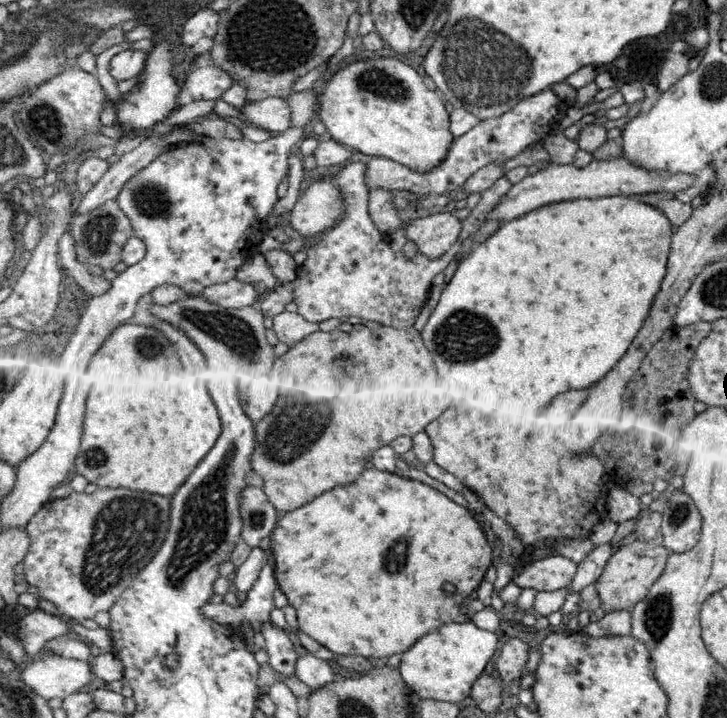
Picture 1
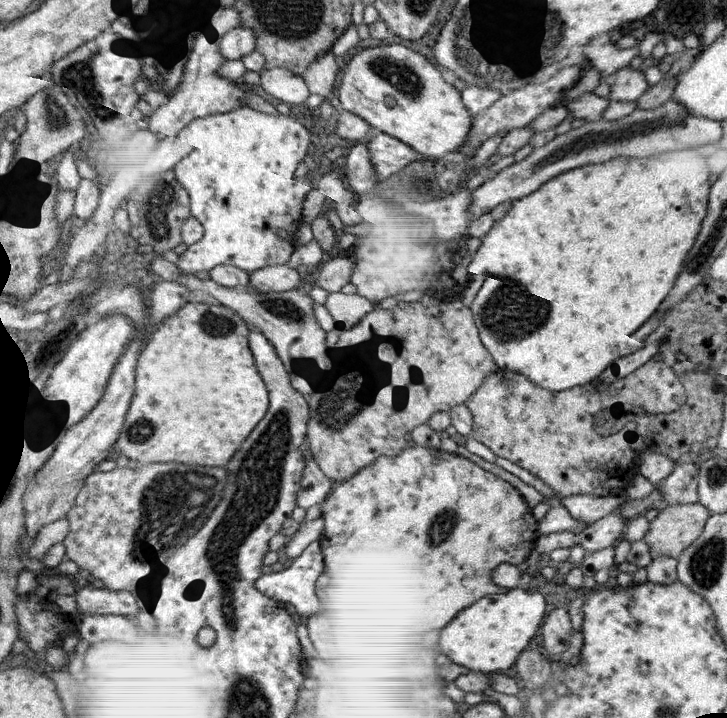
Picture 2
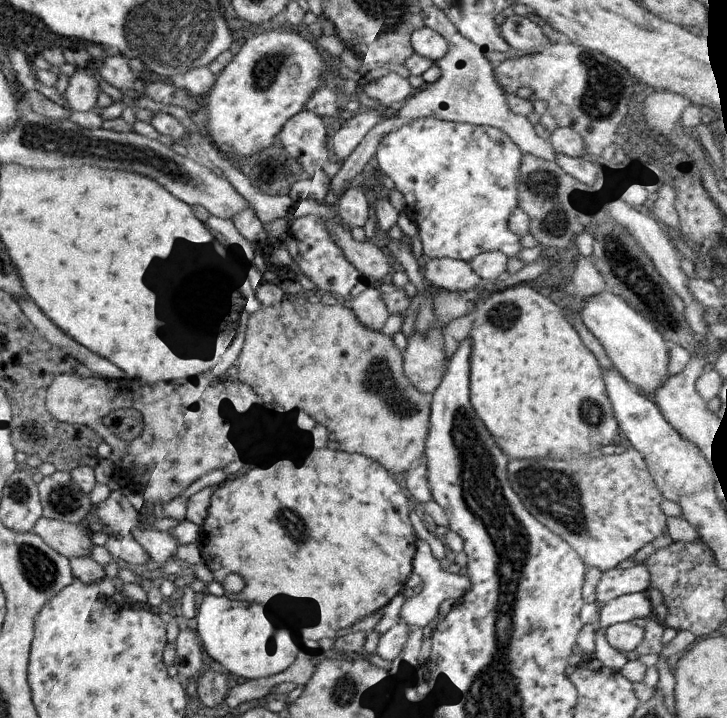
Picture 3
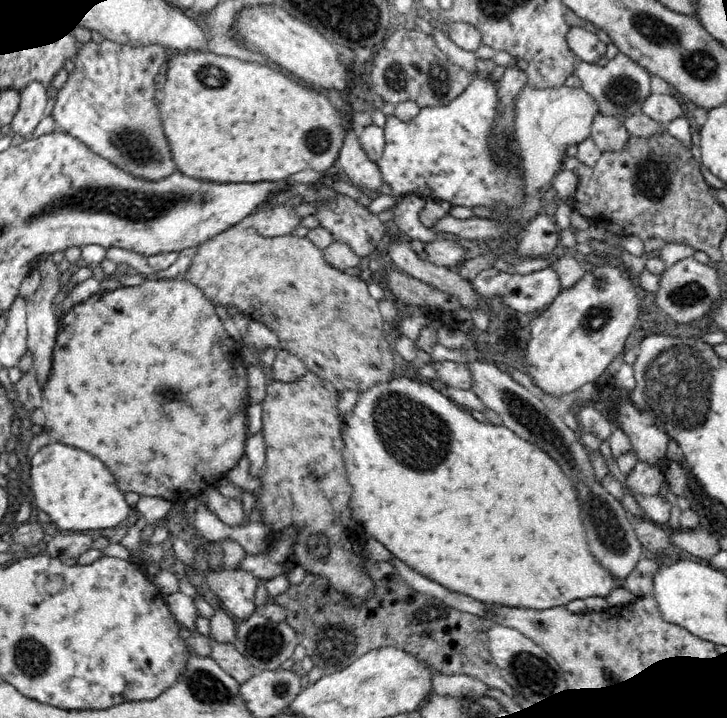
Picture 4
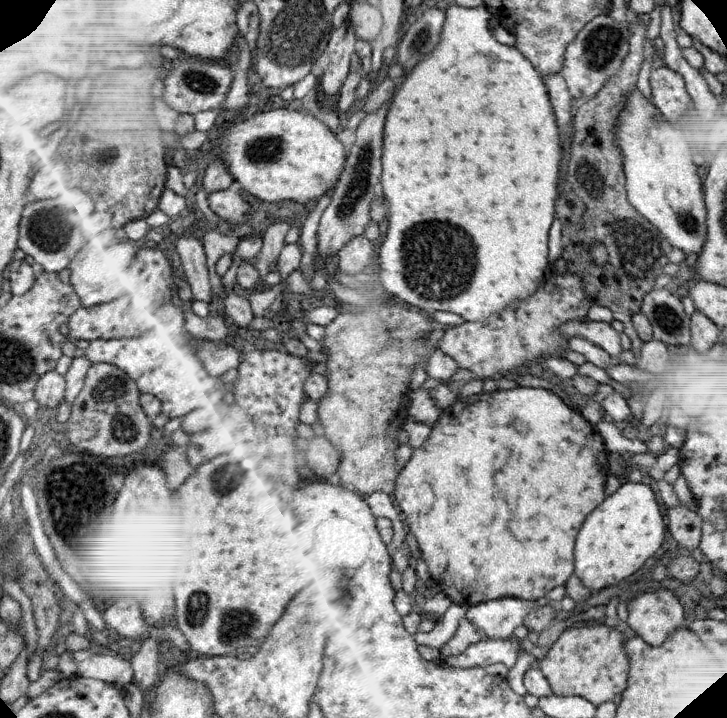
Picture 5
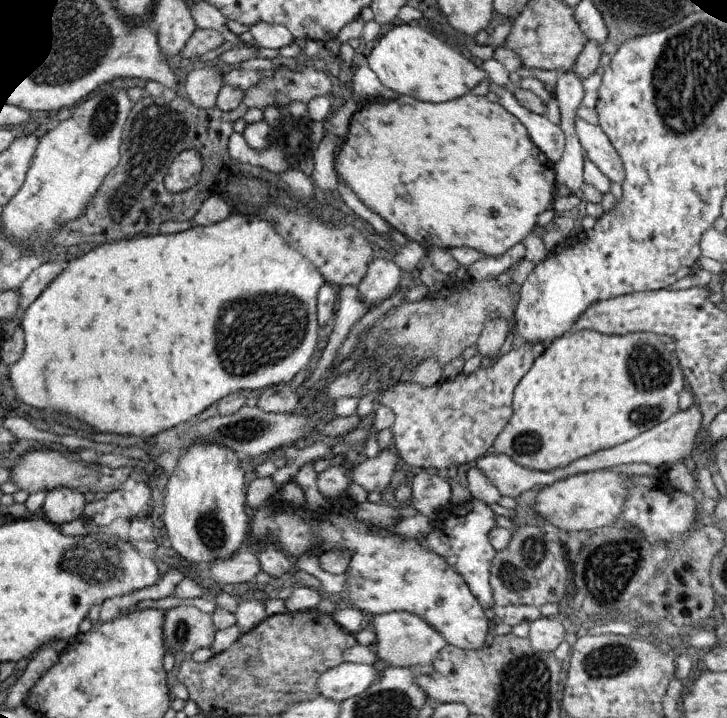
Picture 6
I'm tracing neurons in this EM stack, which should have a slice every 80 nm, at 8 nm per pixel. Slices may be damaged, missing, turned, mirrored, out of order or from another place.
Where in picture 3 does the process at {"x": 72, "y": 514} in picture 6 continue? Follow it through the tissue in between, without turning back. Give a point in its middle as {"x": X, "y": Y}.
{"x": 83, "y": 92}

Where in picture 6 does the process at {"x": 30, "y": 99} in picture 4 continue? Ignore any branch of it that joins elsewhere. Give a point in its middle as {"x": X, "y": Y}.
{"x": 712, "y": 243}

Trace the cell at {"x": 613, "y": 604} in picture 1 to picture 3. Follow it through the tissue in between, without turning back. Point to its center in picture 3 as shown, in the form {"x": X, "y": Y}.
{"x": 74, "y": 540}

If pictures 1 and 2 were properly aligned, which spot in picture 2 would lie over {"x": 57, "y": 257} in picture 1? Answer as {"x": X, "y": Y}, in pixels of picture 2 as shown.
{"x": 116, "y": 232}

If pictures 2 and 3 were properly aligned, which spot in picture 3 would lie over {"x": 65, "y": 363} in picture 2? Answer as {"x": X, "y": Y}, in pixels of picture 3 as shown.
{"x": 662, "y": 347}

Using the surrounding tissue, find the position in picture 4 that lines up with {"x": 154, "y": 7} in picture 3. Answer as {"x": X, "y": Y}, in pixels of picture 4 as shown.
{"x": 700, "y": 392}

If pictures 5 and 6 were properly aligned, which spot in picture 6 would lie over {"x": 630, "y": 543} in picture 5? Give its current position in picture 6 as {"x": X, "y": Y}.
{"x": 420, "y": 53}

